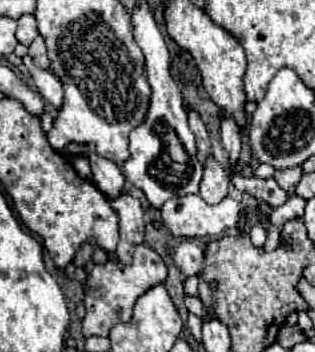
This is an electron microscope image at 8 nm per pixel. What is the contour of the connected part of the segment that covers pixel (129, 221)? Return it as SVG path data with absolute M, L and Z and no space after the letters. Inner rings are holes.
M122 194L112 200L112 208L120 216L120 242L116 248L116 256L122 264L130 266L134 246L144 244L144 214L142 206L130 194Z

